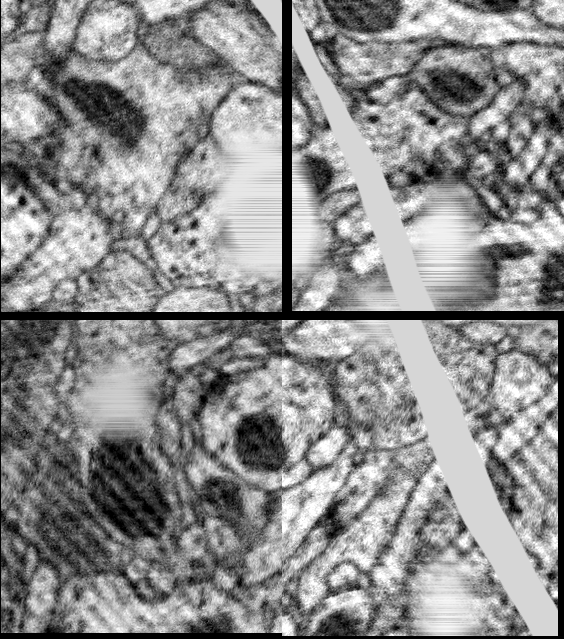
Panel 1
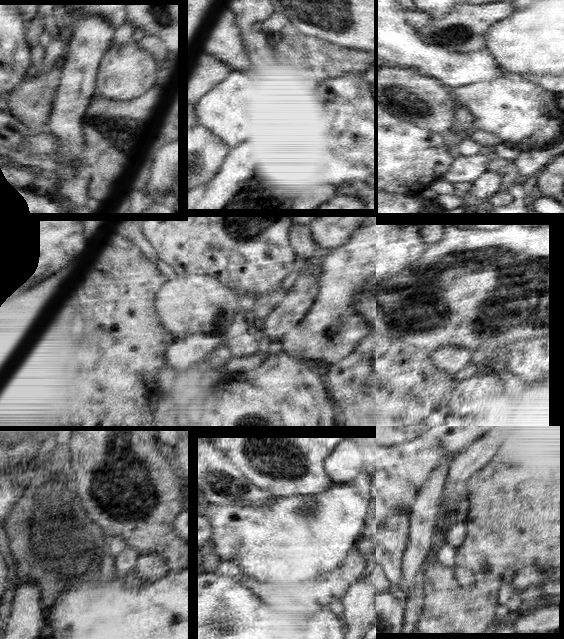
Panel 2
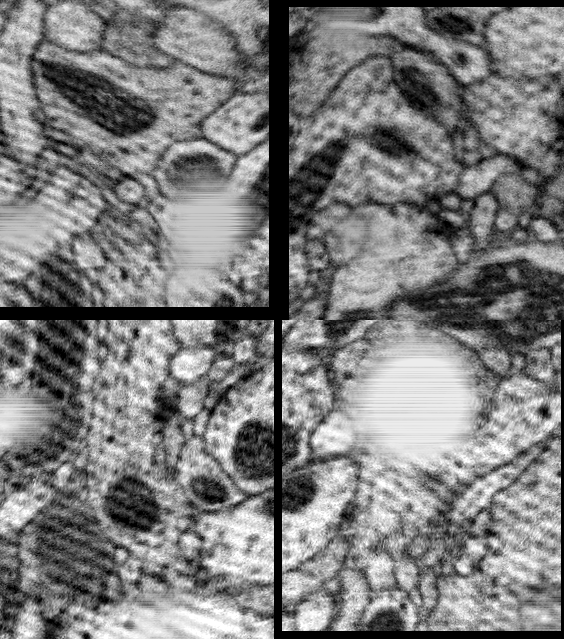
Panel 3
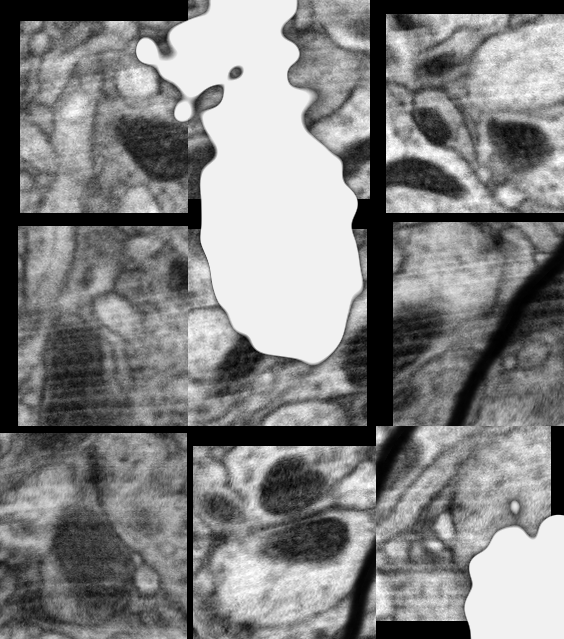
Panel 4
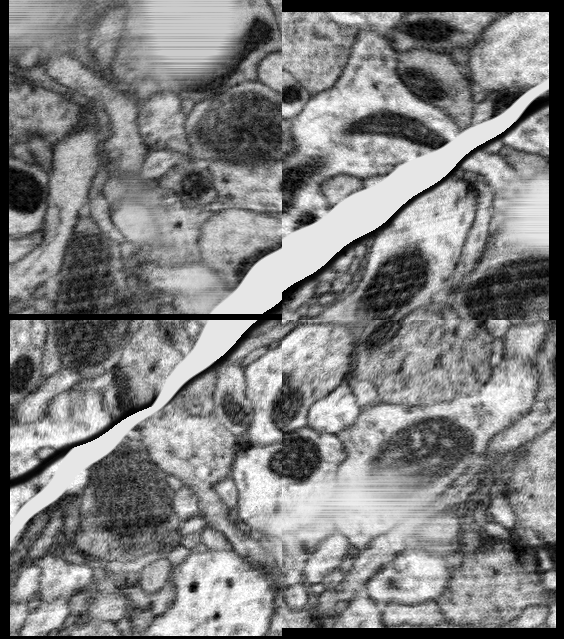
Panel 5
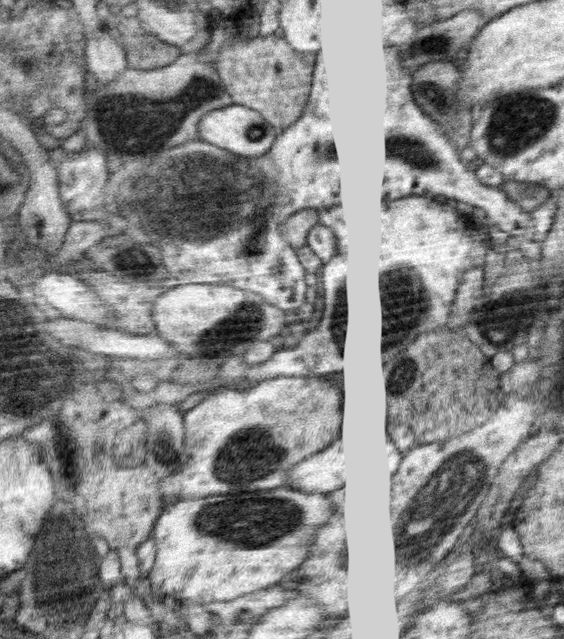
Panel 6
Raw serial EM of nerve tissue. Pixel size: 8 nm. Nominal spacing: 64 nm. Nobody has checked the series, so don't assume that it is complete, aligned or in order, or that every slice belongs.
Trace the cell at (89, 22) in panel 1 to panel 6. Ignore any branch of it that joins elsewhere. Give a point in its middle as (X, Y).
(107, 61)

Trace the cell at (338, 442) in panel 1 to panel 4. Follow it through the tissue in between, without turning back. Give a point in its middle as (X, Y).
(361, 492)

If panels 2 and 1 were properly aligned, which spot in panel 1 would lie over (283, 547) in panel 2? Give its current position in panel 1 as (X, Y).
(259, 549)

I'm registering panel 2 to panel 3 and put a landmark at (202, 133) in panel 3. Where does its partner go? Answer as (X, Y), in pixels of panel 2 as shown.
(195, 120)

